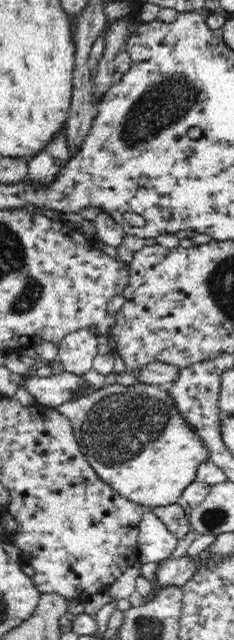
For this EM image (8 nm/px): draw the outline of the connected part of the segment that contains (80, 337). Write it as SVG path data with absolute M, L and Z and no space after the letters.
M88 327L66 334L57 344L56 361L64 365L65 371L84 375L92 369L92 361L98 355L98 336Z

